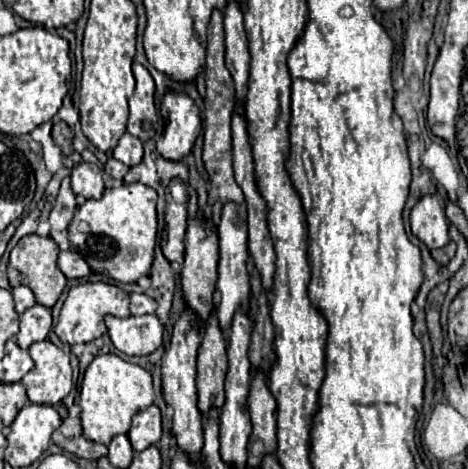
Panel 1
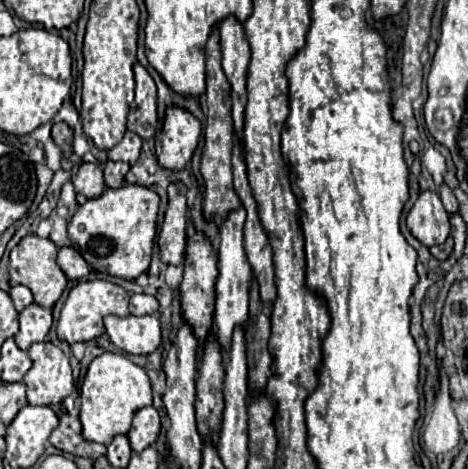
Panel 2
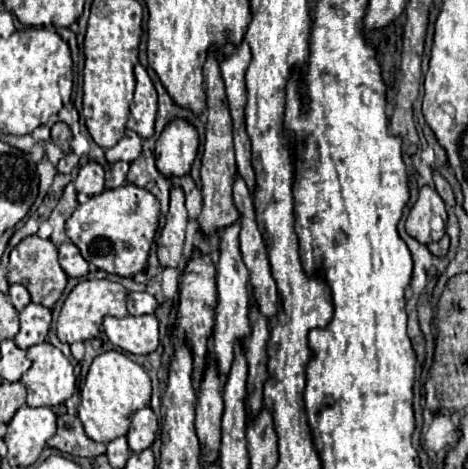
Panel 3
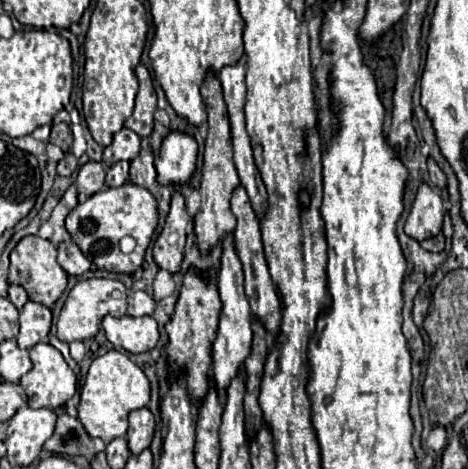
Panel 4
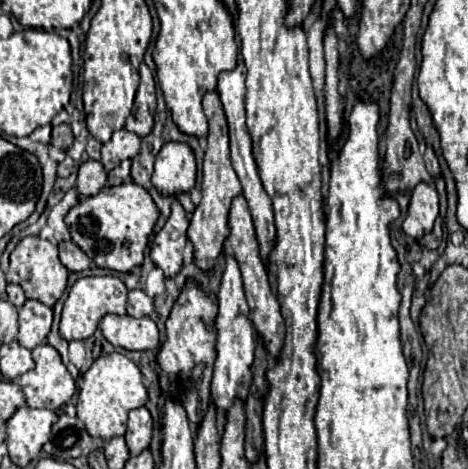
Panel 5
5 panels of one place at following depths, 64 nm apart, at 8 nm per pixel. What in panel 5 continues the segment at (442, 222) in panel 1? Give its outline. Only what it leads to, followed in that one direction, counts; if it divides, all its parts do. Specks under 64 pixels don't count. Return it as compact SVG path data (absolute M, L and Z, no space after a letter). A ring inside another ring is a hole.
M416 184L410 196L408 214L402 222L402 230L410 238L422 238L428 234L434 226L434 220L438 216L438 192L430 184Z

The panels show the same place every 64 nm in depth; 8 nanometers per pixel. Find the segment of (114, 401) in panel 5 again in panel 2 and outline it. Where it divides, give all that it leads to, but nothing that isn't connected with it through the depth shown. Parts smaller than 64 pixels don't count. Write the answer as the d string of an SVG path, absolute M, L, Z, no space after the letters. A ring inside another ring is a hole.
M104 352L96 356L88 368L80 388L80 400L80 422L84 428L84 438L108 446L114 436L126 434L130 430L132 418L140 408L152 404L150 378L144 368L130 362L124 354Z

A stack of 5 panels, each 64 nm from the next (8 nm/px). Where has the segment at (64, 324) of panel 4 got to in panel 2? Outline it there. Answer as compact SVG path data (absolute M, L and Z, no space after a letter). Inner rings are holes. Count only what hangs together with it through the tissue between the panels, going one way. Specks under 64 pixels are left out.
M86 280L86 282L78 282L62 308L58 326L56 326L56 334L62 342L68 344L76 344L76 342L88 342L98 338L104 332L104 324L102 318L114 314L114 316L128 316L128 292L118 286L112 284L108 280Z

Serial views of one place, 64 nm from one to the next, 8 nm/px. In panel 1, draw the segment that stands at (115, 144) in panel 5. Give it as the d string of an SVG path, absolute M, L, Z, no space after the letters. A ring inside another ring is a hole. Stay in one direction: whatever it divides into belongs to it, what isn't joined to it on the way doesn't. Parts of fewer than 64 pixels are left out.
M124 134L118 142L118 146L114 148L112 156L120 162L124 162L126 166L134 166L142 160L142 140L132 136L132 134Z

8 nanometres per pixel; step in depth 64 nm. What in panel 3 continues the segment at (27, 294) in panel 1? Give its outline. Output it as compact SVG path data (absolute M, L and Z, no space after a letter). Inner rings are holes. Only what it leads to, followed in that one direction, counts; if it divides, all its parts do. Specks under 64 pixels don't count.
M12 284L10 292L8 292L8 298L10 298L10 302L14 304L14 308L18 312L30 302L30 294L28 294L28 290L22 284Z

